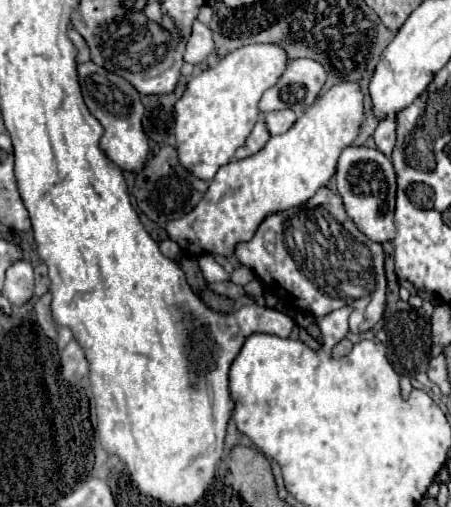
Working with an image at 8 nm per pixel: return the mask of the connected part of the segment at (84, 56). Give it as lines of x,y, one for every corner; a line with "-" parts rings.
69,28
67,34
69,34
71,42
73,42
75,48
77,48
77,62
79,62
79,64
81,64
81,62
87,62
87,60
89,60
89,46
87,46
87,42
83,40
83,36
79,36
79,32
75,32
73,28

